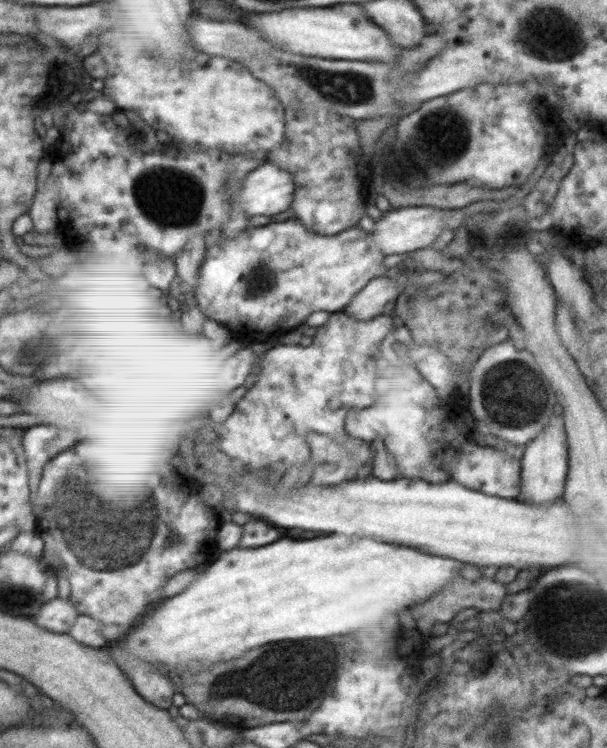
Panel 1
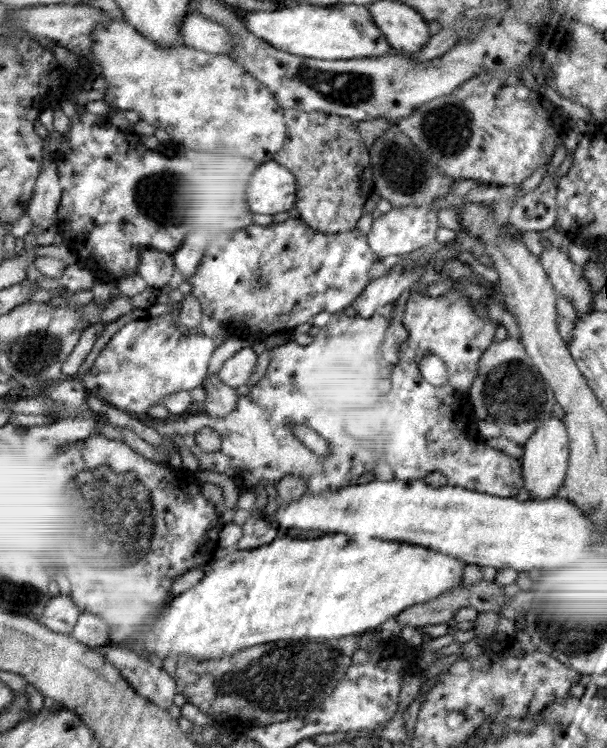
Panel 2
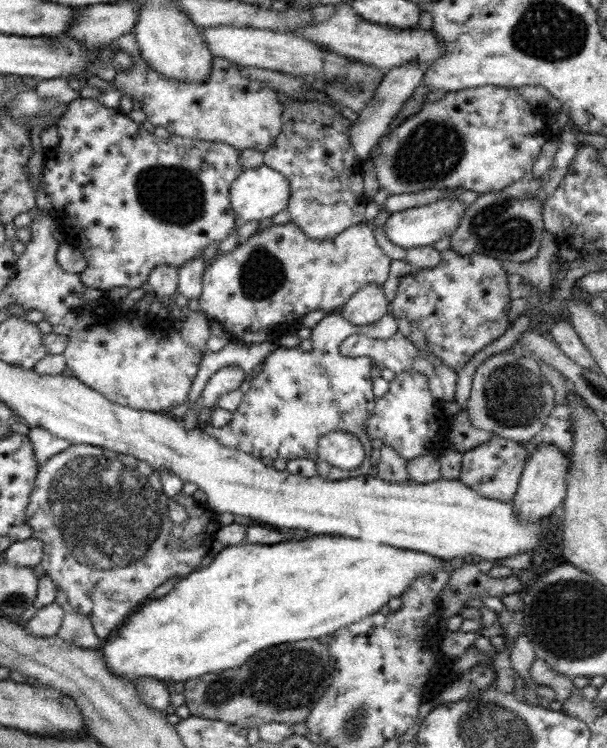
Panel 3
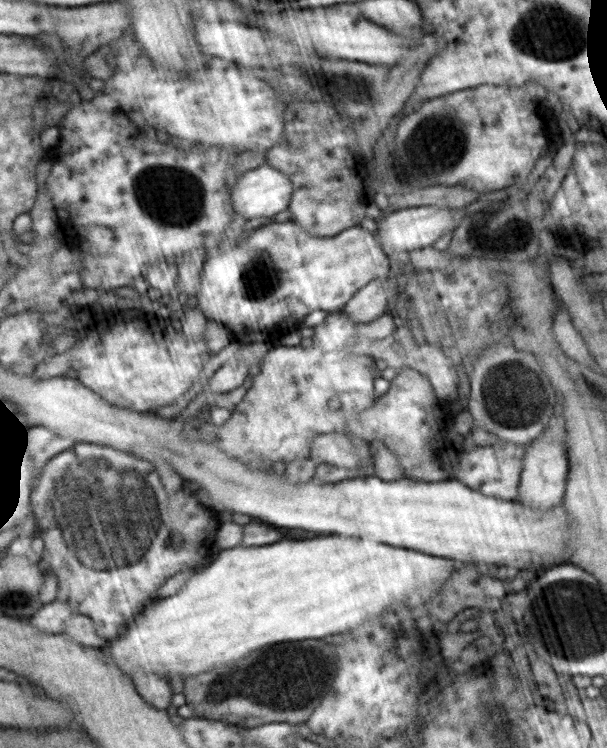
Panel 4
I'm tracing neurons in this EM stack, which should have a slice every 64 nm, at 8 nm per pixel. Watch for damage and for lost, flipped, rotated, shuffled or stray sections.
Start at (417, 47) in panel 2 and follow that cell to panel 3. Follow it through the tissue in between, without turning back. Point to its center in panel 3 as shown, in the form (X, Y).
(387, 9)

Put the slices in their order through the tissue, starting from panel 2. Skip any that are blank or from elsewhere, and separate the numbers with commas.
2, 1, 4, 3

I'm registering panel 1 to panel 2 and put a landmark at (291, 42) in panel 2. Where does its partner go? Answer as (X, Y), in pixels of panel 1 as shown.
(291, 42)

